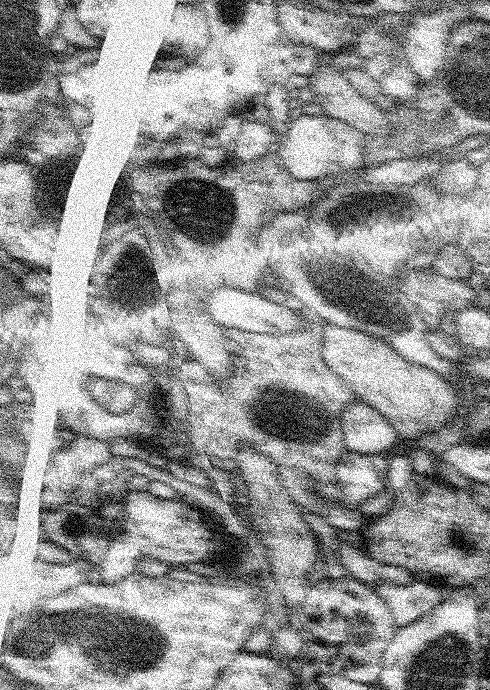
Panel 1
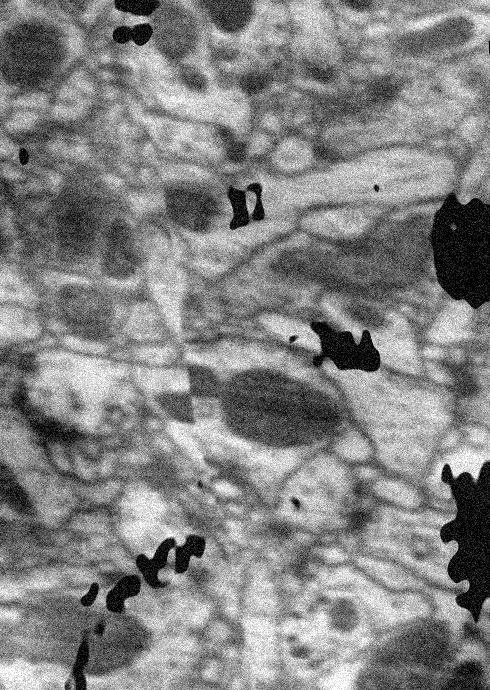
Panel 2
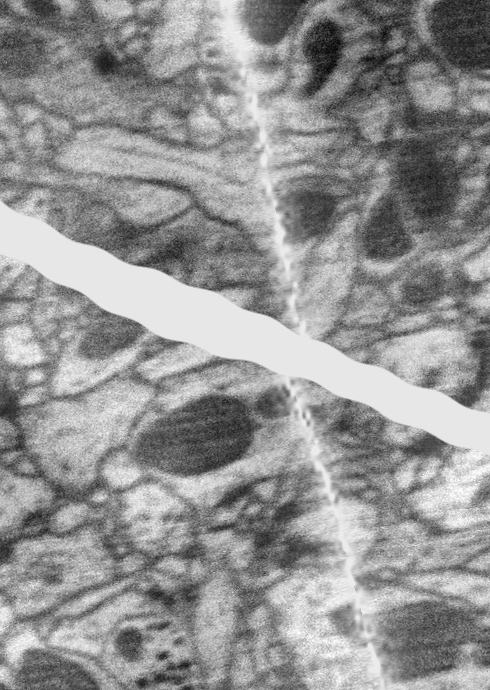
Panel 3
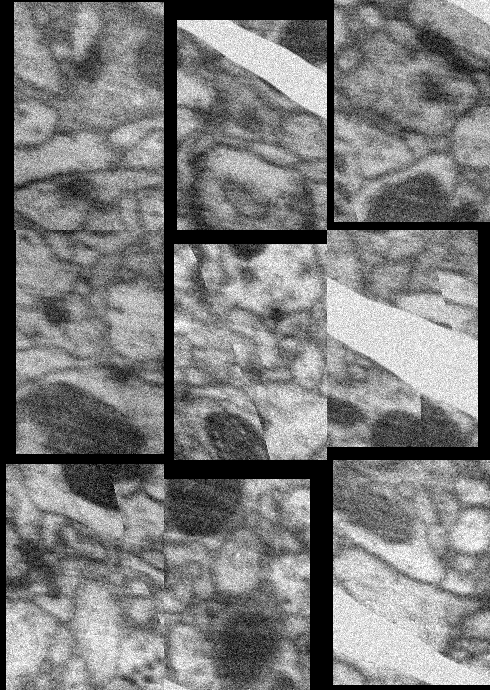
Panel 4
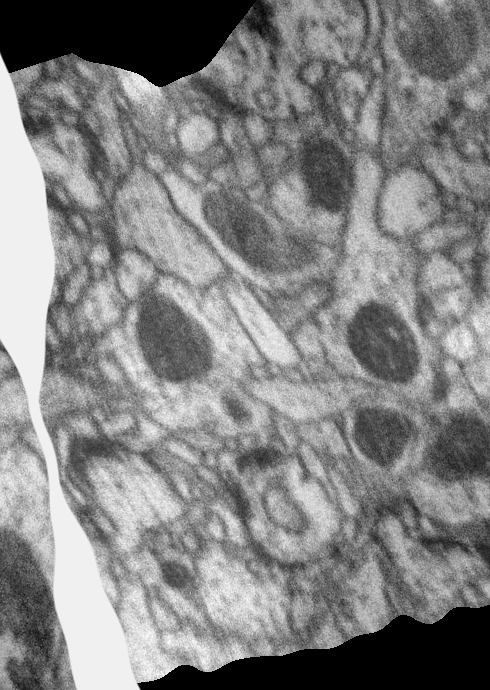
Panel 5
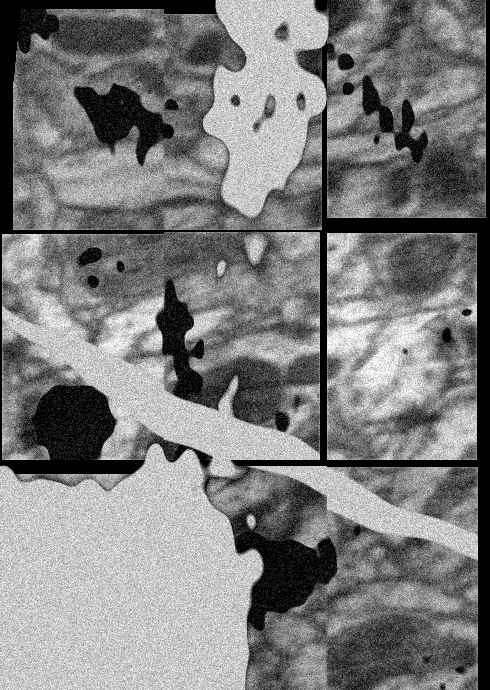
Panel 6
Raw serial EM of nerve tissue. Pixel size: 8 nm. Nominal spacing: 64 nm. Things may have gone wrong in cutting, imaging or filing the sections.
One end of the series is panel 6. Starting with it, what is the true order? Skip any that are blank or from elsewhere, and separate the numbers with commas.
6, 2, 3, 4, 5, 1

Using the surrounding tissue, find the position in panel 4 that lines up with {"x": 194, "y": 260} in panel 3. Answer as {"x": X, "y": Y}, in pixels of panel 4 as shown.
{"x": 465, "y": 245}

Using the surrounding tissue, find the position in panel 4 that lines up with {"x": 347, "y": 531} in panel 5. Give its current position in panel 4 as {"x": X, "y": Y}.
{"x": 211, "y": 138}

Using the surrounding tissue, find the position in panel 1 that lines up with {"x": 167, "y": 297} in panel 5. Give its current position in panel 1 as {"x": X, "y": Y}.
{"x": 335, "y": 404}

